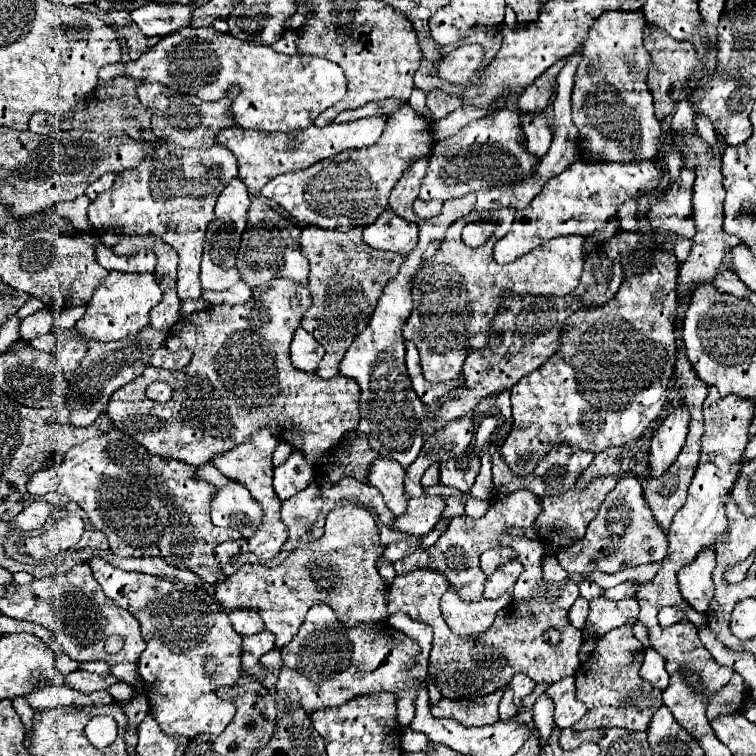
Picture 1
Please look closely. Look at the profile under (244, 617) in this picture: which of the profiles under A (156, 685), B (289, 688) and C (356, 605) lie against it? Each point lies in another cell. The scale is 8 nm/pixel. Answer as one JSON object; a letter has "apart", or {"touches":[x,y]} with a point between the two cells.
{"A":{"touches":[233,626]},"B":"apart","C":{"touches":[253,609]}}

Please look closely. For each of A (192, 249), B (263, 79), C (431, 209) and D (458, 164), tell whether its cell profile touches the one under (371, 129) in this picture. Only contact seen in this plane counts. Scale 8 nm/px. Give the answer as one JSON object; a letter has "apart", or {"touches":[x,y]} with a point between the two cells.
{"A":{"touches":[231,153]},"B":{"touches":[273,132]},"C":"apart","D":"apart"}

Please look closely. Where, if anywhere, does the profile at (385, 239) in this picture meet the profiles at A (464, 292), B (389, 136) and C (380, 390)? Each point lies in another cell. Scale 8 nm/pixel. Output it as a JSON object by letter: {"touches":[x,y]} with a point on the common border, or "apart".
{"A":"apart","B":{"touches":[377,217]},"C":{"touches":[417,240]}}

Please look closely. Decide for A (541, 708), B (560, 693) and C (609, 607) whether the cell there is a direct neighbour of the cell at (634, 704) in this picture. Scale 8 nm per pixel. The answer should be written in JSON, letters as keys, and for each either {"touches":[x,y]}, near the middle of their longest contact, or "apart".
{"A":"apart","B":{"touches":[580,700]},"C":{"touches":[617,627]}}

